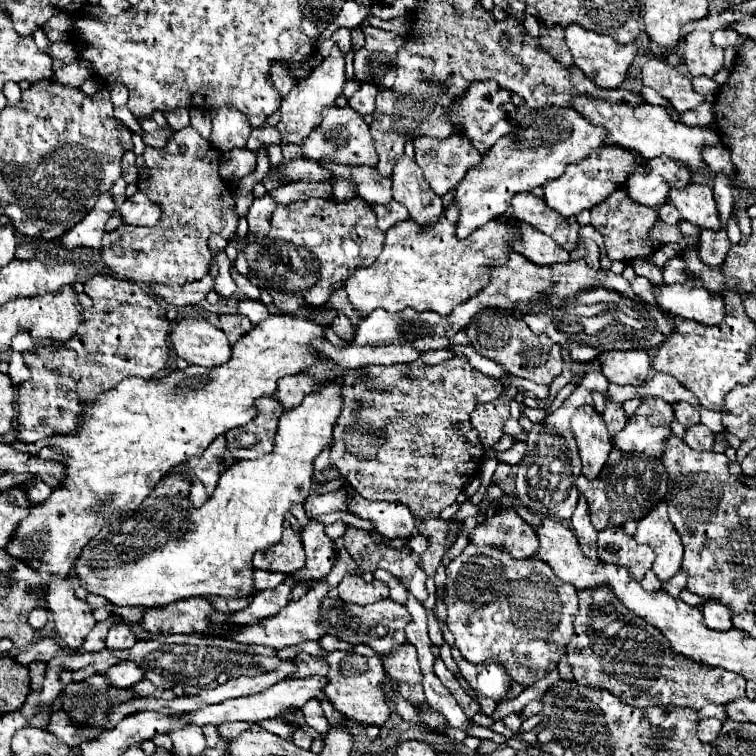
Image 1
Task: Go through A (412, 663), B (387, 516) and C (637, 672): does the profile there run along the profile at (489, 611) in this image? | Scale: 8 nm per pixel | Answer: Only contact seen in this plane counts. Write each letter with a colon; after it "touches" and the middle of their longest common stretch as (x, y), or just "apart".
A: apart
B: apart
C: touches (573, 622)

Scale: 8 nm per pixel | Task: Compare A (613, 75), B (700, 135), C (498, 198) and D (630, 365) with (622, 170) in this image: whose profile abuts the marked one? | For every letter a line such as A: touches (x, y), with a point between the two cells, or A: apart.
A: apart
B: touches (626, 150)
C: touches (573, 163)
D: apart

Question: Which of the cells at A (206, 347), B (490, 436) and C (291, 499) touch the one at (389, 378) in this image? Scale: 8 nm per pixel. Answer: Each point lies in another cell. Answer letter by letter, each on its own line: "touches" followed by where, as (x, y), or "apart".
A: apart
B: touches (475, 429)
C: touches (335, 425)

